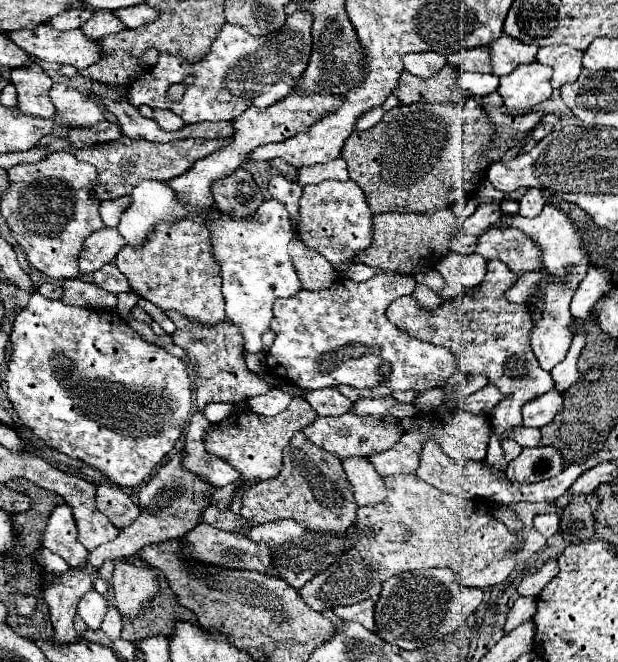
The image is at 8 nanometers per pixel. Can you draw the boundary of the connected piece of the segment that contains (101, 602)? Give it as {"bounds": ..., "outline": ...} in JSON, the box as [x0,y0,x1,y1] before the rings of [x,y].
{"bounds":[78,589,108,629],"outline":[[[90,589],[78,603],[78,615],[86,621],[90,629],[100,629],[106,609],[108,609],[108,601],[94,589]]]}

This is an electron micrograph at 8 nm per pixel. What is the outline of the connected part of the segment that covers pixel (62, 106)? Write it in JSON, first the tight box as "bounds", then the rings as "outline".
{"bounds":[50,83,108,129],"outline":[[[52,83],[50,99],[56,107],[56,113],[60,115],[60,125],[66,129],[72,129],[72,127],[88,129],[108,119],[104,109],[98,103],[82,95],[80,89],[70,87],[66,83]]]}

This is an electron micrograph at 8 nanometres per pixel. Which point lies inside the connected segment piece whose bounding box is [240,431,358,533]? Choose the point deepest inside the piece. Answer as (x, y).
(312, 488)

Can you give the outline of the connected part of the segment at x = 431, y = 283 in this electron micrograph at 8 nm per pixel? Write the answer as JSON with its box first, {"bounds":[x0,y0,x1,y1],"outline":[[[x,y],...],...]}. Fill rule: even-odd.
{"bounds":[416,269,444,293],"outline":[[[430,269],[430,271],[426,271],[426,273],[416,275],[416,281],[428,285],[428,287],[430,287],[432,291],[436,291],[436,293],[440,293],[442,287],[444,287],[444,279],[440,277],[440,273],[438,273],[436,269]]]}

